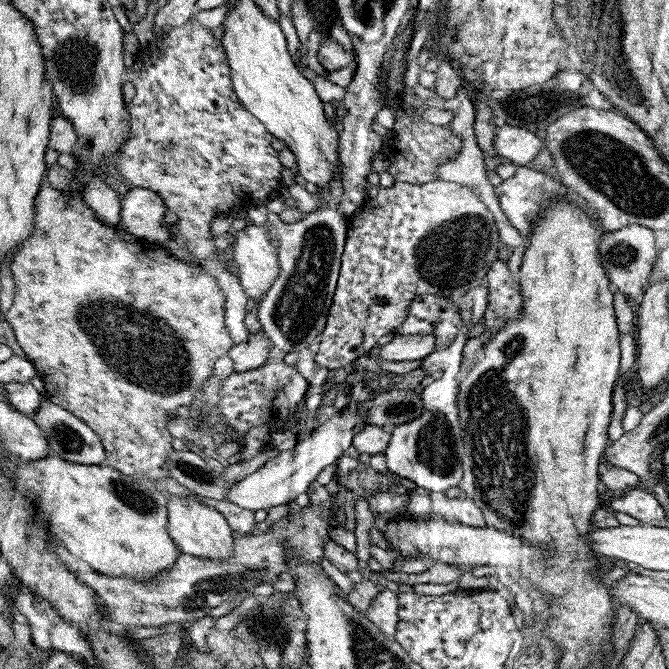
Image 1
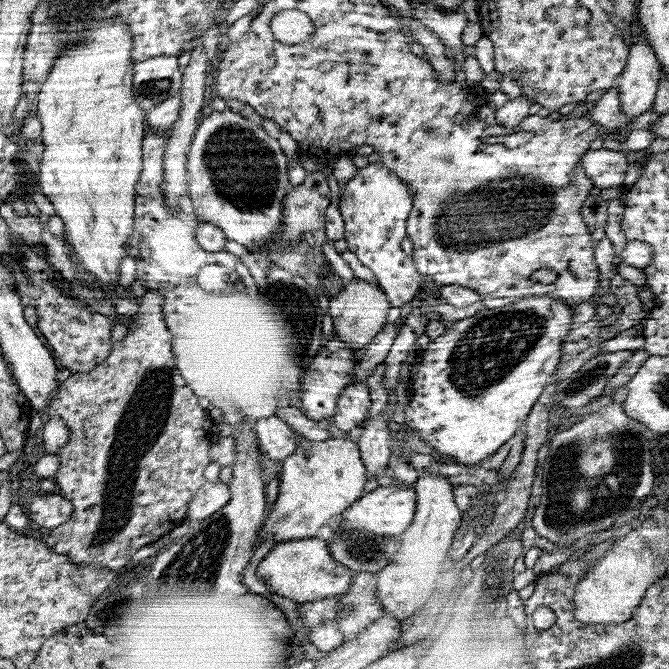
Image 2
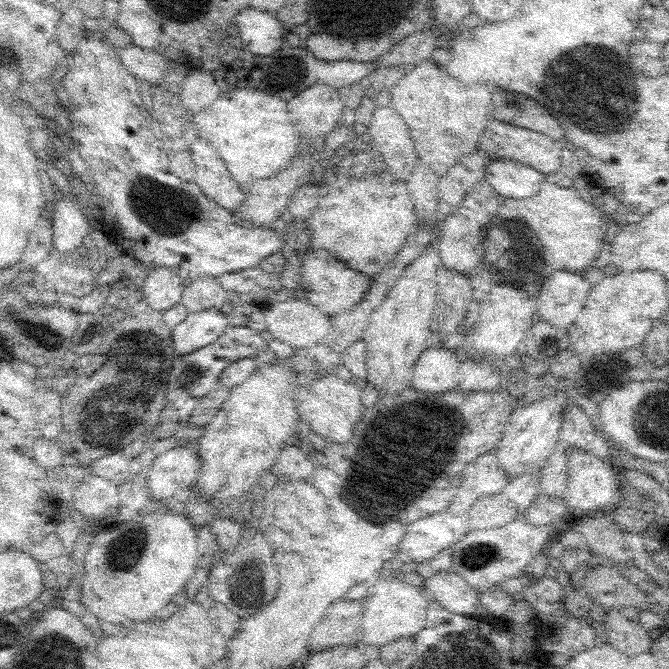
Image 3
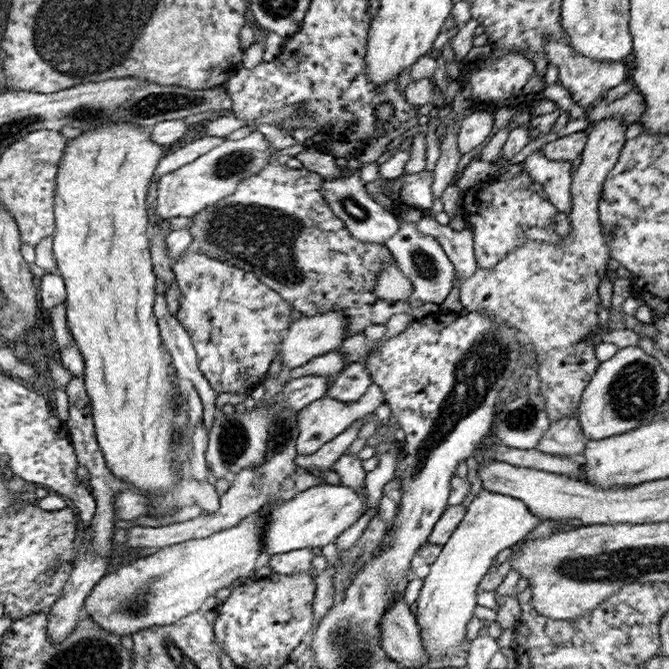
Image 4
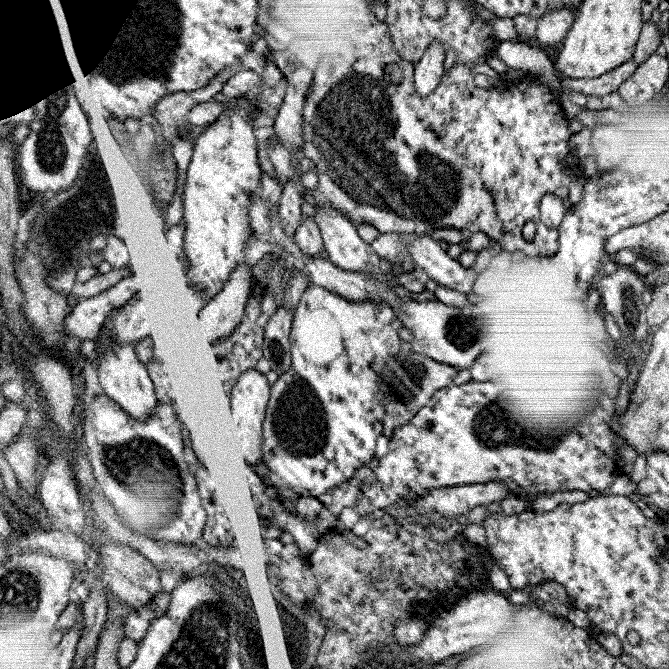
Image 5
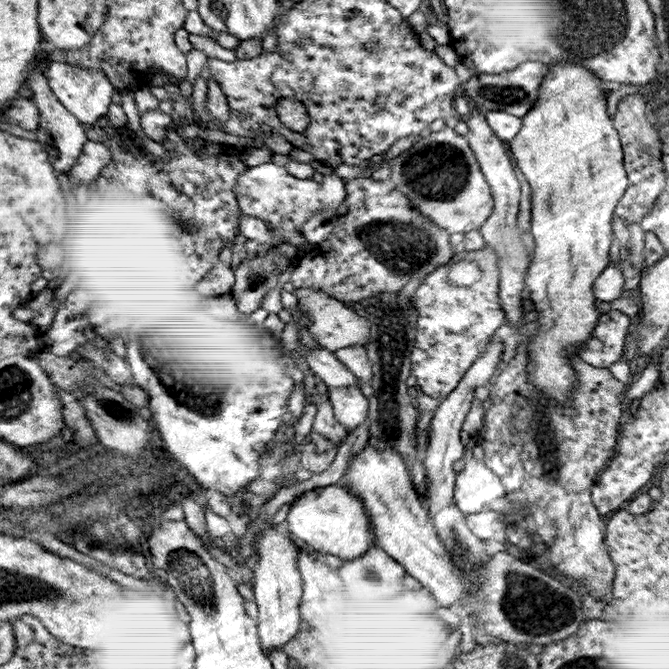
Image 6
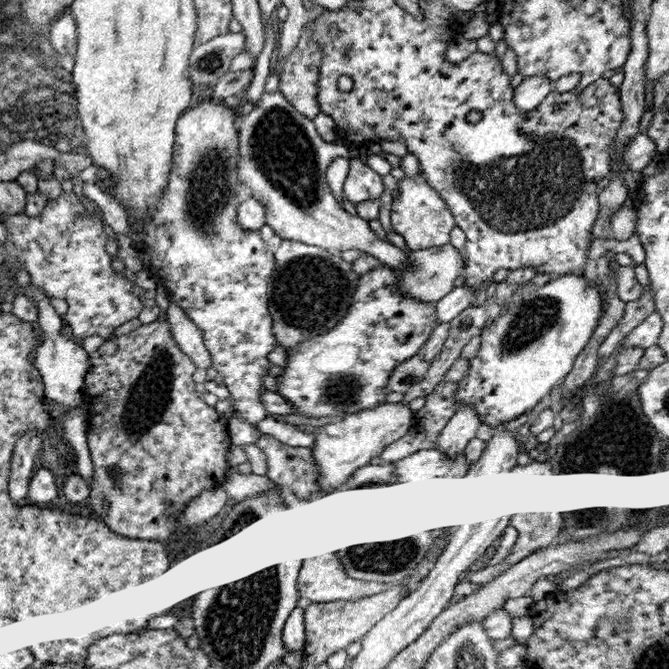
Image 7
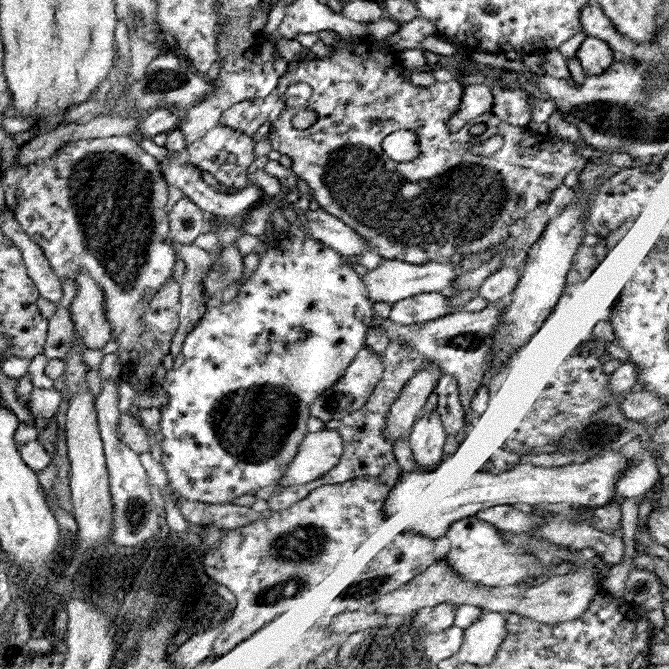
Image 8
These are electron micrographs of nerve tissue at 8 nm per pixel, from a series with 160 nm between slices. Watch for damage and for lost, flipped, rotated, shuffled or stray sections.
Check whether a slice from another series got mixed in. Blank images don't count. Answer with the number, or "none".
3

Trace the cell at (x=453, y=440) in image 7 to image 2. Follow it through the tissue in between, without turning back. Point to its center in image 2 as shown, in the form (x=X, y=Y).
(x=404, y=585)

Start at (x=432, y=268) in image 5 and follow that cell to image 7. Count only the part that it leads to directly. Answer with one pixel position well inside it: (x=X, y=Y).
(x=362, y=182)

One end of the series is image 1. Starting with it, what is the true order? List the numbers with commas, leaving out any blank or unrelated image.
1, 4, 6, 2, 7, 5, 8

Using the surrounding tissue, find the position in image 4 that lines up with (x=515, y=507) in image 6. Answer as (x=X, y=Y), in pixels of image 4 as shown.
(x=159, y=509)

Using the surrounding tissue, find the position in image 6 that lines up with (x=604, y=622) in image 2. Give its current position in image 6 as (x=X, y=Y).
(x=85, y=647)

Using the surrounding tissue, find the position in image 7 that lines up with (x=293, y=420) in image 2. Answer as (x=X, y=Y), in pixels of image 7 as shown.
(x=305, y=407)

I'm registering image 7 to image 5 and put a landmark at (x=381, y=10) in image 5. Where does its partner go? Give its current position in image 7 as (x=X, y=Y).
(x=619, y=73)

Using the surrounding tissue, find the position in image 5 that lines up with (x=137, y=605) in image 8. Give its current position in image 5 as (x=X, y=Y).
(x=220, y=628)

